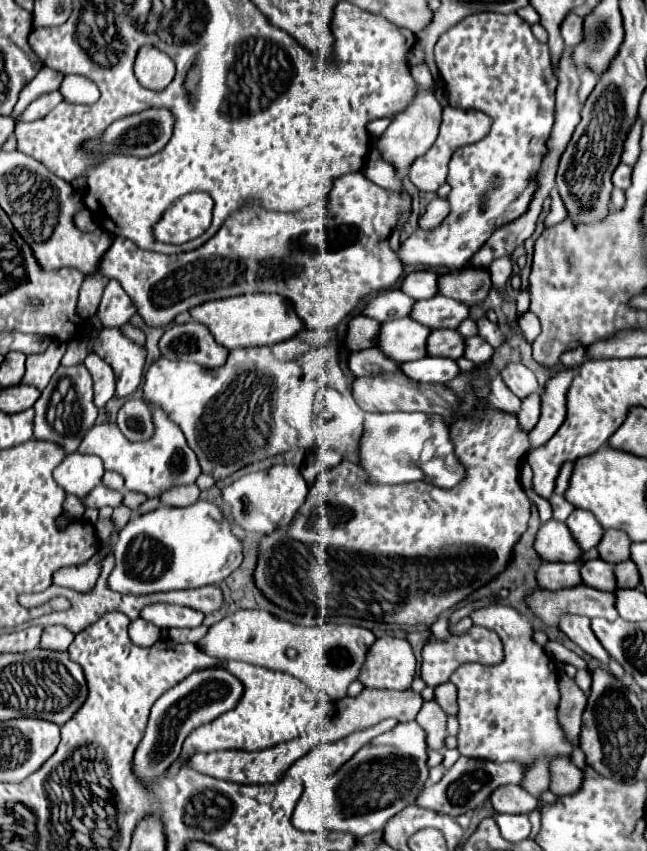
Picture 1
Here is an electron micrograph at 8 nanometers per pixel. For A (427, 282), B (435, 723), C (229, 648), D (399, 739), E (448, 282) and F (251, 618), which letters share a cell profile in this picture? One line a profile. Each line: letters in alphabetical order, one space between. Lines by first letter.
A
B
C F
D
E

